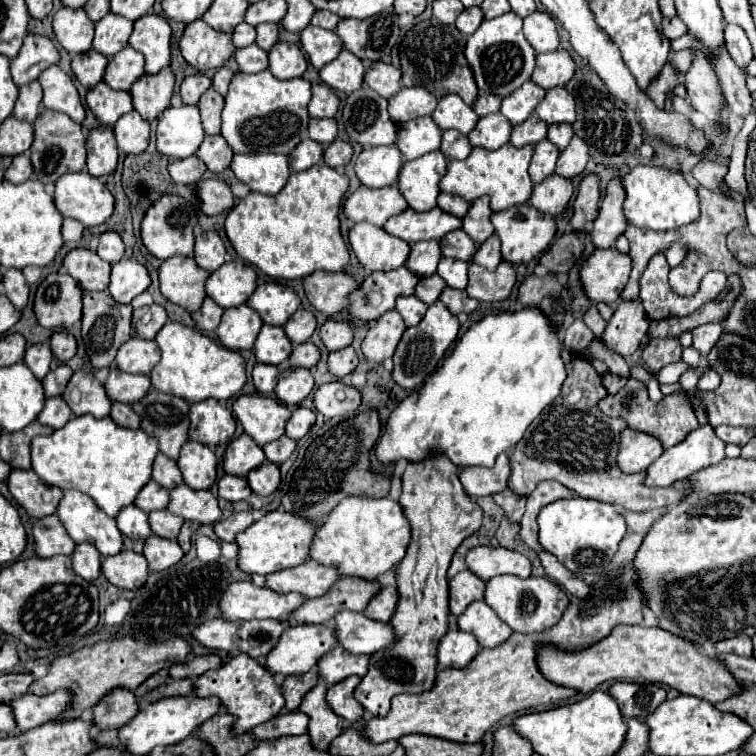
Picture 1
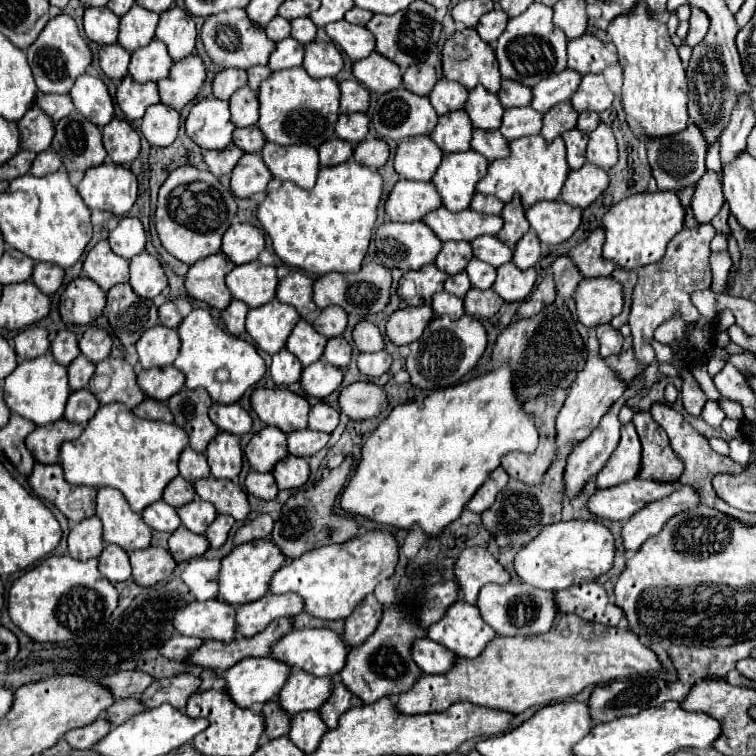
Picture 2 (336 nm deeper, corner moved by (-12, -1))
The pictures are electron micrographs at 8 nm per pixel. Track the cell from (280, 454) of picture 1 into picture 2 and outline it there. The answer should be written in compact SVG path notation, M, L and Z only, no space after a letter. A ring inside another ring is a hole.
M310 429L294 431L288 435L288 453L296 457L310 457L318 453L322 447L326 447L328 437L330 437L328 433L310 431Z

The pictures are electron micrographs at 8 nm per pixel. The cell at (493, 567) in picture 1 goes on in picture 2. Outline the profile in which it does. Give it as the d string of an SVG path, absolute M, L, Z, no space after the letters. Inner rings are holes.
M468 547L460 553L454 573L458 577L458 585L462 591L462 599L474 603L478 591L486 583L508 583L510 573L492 557L486 547Z

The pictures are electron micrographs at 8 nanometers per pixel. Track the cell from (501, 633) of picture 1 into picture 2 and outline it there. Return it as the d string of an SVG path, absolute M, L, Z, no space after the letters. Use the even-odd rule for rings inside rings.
M456 601L442 621L430 625L428 637L458 653L458 657L472 659L486 649L486 645L496 637L496 631L484 623L476 605Z

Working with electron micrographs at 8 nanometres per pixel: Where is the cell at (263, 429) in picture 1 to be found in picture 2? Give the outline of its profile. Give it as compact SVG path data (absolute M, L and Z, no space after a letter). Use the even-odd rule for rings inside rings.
M256 387L250 395L252 411L272 427L282 429L284 433L304 429L310 403L306 397L296 395L282 387Z

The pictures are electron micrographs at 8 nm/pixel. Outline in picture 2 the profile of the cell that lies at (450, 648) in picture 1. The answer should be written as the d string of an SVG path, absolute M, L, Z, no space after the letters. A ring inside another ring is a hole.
M416 639L412 645L412 657L418 663L418 667L428 675L446 673L456 663L456 653L444 649L432 639Z

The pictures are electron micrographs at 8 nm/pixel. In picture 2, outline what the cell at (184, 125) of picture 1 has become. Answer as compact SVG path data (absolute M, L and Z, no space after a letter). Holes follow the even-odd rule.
M214 97L196 103L186 119L186 135L202 149L224 149L232 141L234 129L228 101Z

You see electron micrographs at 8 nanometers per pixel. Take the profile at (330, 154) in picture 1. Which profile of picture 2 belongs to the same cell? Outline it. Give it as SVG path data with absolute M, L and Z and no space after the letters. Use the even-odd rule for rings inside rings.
M364 139L354 147L354 159L360 165L366 165L370 169L378 169L388 161L390 147L384 139Z

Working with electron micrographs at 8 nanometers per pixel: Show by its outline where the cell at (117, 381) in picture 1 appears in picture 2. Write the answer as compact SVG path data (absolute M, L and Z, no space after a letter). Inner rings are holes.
M174 365L144 369L138 373L138 385L146 397L166 401L184 387L184 373Z

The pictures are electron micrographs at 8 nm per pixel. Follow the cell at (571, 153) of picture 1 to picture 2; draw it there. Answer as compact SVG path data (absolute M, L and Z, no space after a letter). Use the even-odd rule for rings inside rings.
M600 123L596 127L596 131L590 133L586 159L588 159L588 163L594 163L606 171L616 165L618 149L616 149L616 139L612 135L612 129L608 125Z

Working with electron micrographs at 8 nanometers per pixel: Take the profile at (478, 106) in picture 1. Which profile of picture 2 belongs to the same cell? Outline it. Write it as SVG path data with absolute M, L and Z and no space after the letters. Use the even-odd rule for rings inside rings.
M502 81L502 89L498 93L498 99L504 109L522 107L522 105L530 105L532 91L516 81Z

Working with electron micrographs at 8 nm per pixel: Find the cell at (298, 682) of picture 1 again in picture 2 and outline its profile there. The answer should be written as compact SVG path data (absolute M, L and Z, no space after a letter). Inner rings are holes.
M276 699L264 703L264 719L266 719L266 735L270 739L276 739L276 737L284 737L290 729L290 717L288 713L284 713L284 709L280 709L276 705Z

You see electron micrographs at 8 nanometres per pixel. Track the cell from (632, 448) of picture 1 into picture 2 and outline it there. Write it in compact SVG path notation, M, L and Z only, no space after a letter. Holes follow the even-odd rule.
M626 423L622 425L622 439L616 453L612 453L612 457L596 477L596 487L604 489L620 485L624 481L634 479L638 471L640 471L640 439L634 423Z

